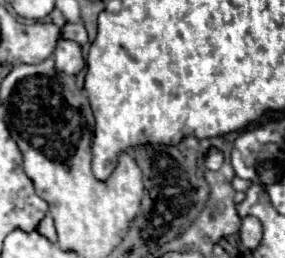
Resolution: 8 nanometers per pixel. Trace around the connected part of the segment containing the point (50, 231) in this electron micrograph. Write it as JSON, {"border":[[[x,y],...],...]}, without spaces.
{"border":[[[44,216],[44,220],[38,224],[38,232],[42,232],[48,240],[56,240],[56,228],[54,228],[54,220],[52,216]]]}

